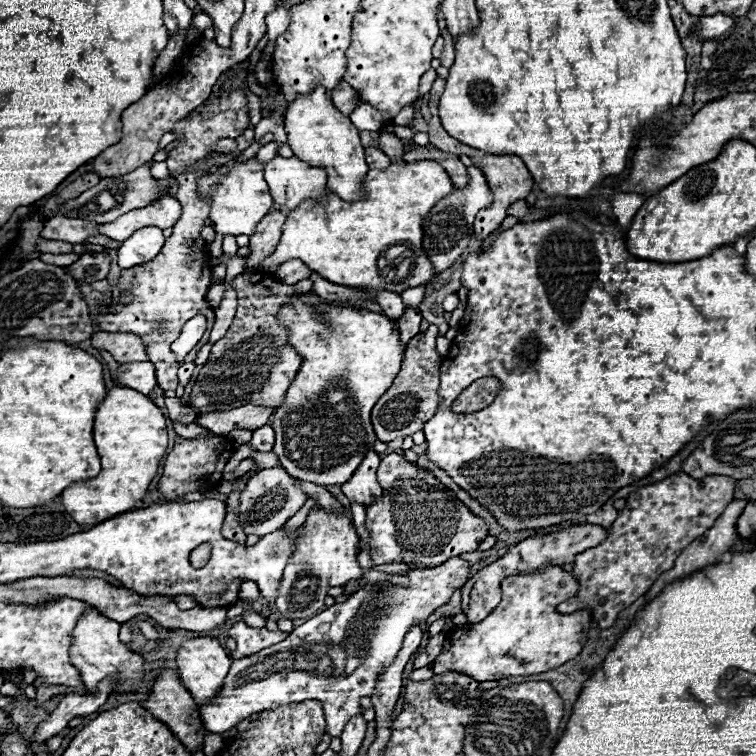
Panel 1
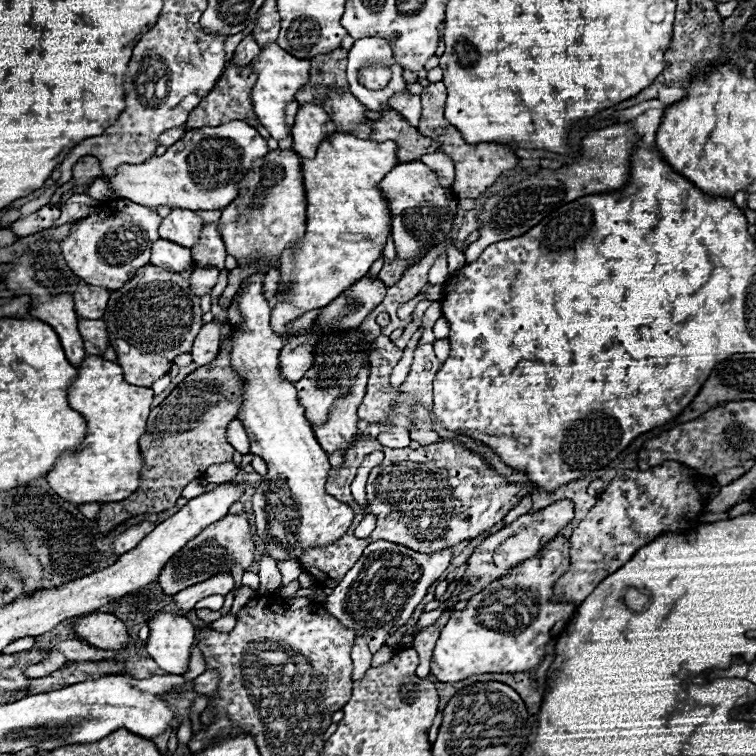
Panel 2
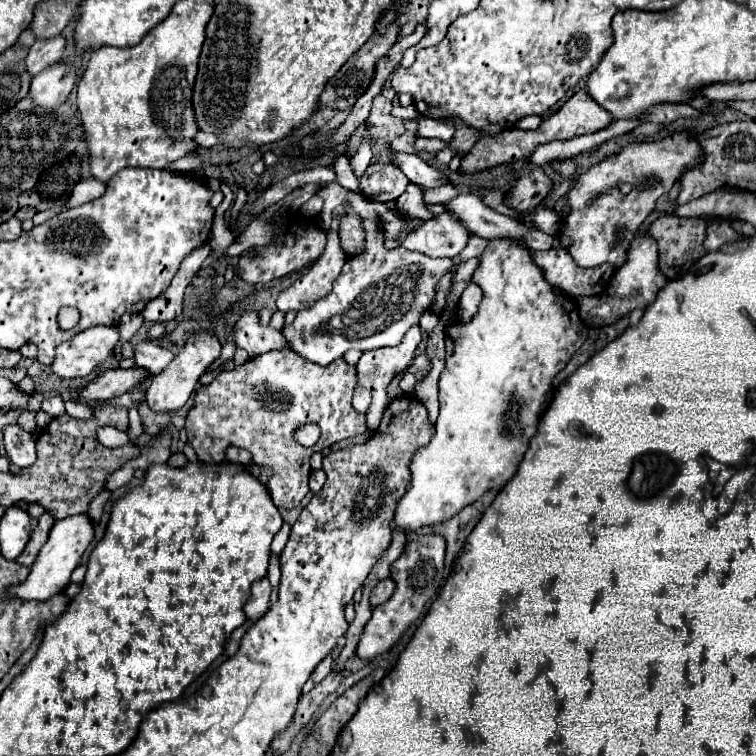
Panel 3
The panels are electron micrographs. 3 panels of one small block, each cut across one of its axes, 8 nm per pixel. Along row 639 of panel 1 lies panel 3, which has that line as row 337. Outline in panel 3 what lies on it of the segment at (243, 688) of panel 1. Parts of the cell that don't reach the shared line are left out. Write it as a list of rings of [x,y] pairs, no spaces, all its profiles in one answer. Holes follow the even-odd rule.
[[[361,217],[360,220],[366,232],[364,252],[346,260],[342,274],[336,278],[334,290],[324,296],[324,300],[318,300],[312,304],[312,308],[298,312],[294,324],[282,330],[292,350],[322,366],[330,364],[336,358],[342,358],[350,348],[364,352],[384,346],[398,346],[408,328],[420,324],[422,314],[434,302],[434,298],[410,298],[410,276],[416,282],[424,276],[426,290],[434,292],[438,280],[446,272],[452,272],[456,266],[452,258],[428,256],[422,256],[412,266],[410,252],[406,248],[398,246],[394,250],[388,250],[384,246],[384,236],[378,230],[378,220]]]

